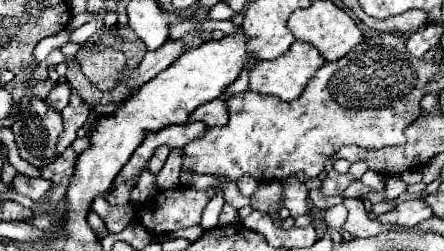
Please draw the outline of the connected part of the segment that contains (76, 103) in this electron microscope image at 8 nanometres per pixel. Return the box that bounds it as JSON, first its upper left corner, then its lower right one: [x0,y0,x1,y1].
[55,92,91,156]

